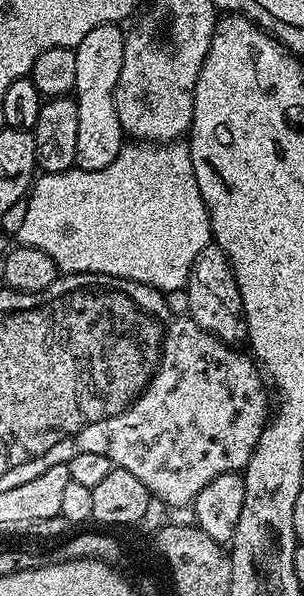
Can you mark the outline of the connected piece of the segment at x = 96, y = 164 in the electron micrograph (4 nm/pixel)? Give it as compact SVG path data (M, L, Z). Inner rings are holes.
M101 24L84 35L75 46L76 83L73 97L77 103L79 134L76 135L75 166L82 170L103 170L116 159L126 143L115 109L115 87L124 63L126 33L119 24Z

